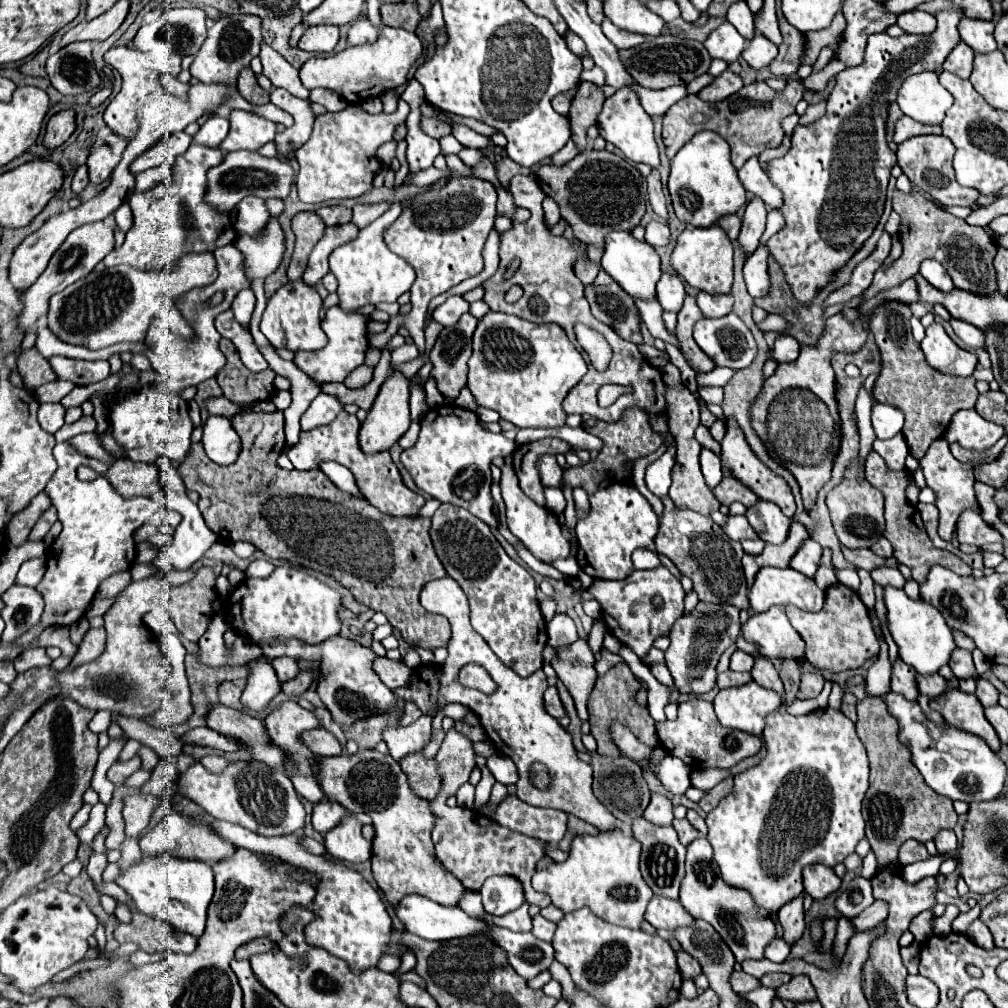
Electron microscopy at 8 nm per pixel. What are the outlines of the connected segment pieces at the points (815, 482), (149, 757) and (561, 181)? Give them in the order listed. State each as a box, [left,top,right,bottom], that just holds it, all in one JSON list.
[[788,464,832,510],[138,746,160,770],[538,150,646,248]]

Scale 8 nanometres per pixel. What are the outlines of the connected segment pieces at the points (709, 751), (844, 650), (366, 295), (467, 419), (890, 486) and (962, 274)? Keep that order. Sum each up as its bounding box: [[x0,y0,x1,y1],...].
[[656,698,762,768],[784,582,880,672],[330,202,414,312],[400,404,514,528],[866,452,972,584],[864,190,998,300]]

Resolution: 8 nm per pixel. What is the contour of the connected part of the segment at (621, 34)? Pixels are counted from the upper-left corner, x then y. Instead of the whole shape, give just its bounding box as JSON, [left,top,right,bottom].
[602,18,646,50]

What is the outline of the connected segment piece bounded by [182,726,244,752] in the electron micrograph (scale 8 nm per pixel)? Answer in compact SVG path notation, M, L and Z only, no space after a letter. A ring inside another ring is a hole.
M194 728L190 730L186 736L182 736L184 742L194 742L194 744L200 744L200 746L212 746L212 748L220 748L224 752L236 752L236 750L242 750L244 746L238 742L238 740L232 740L216 730L210 730L210 728Z

